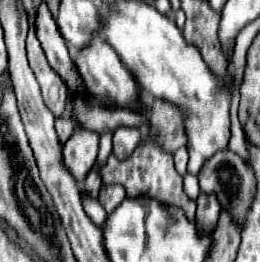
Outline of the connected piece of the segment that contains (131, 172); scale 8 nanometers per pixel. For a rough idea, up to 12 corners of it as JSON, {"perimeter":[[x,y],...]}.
{"perimeter":[[139,145],[123,161],[109,155],[103,183],[127,197],[155,197],[195,219],[173,157]]}

